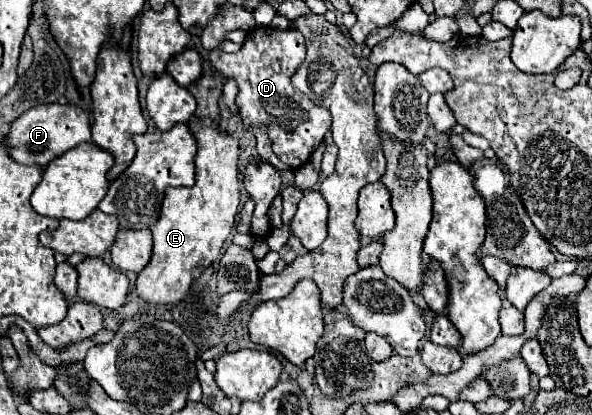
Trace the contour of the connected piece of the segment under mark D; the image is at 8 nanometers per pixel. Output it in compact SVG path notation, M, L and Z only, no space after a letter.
M257 27L247 33L241 51L225 53L221 49L213 49L209 59L219 73L237 81L239 95L235 103L245 127L251 129L253 125L267 125L269 137L273 141L273 153L287 167L297 169L307 163L313 149L331 129L331 115L327 109L317 107L291 85L293 73L305 61L303 35L297 29L277 31L273 27Z

